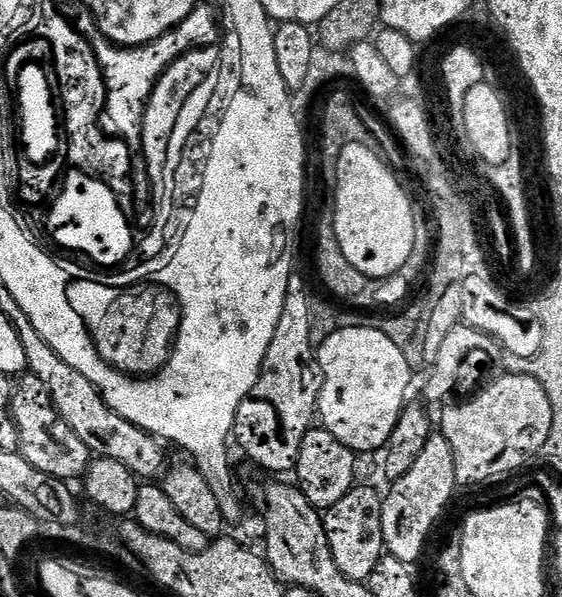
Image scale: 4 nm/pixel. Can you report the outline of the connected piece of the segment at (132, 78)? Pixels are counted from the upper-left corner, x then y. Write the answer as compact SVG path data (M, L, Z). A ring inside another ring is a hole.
M178 27L178 35L170 35L170 39L157 39L151 43L140 41L140 47L135 45L134 51L114 51L114 39L112 37L101 37L92 45L96 45L102 63L106 63L106 71L110 71L110 79L114 79L114 91L122 95L122 99L114 99L110 103L109 118L114 118L118 126L117 134L125 139L127 143L137 144L140 138L138 122L140 121L139 104L142 103L142 95L146 95L146 87L150 85L155 72L167 59L173 58L179 50L183 50L189 43L200 41L202 31L198 27Z

